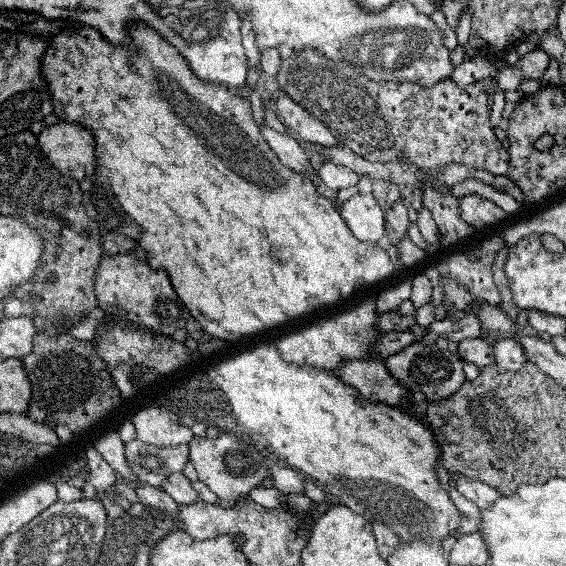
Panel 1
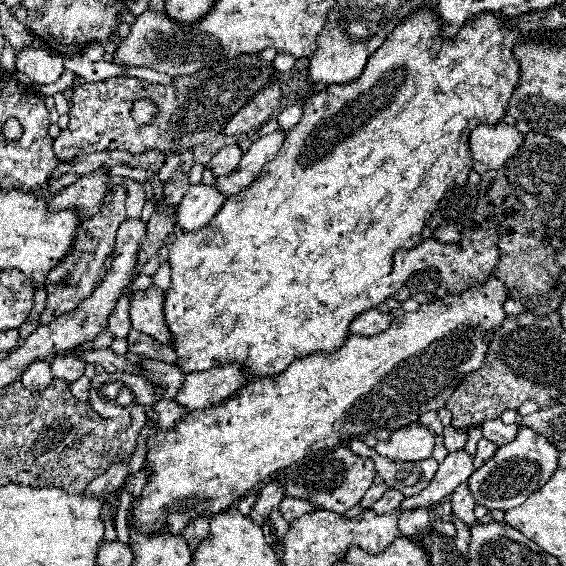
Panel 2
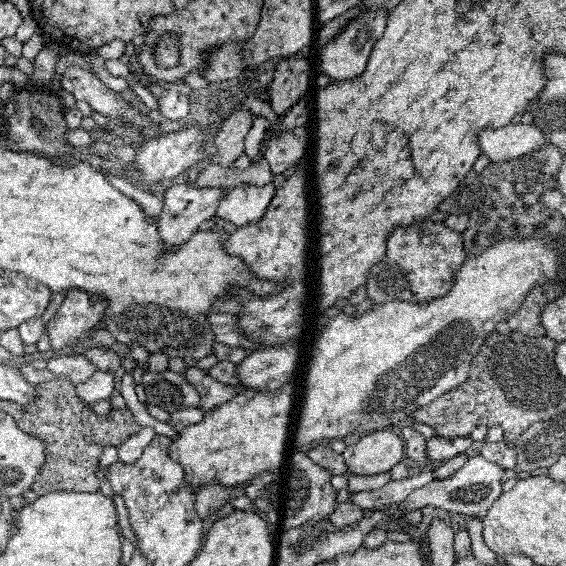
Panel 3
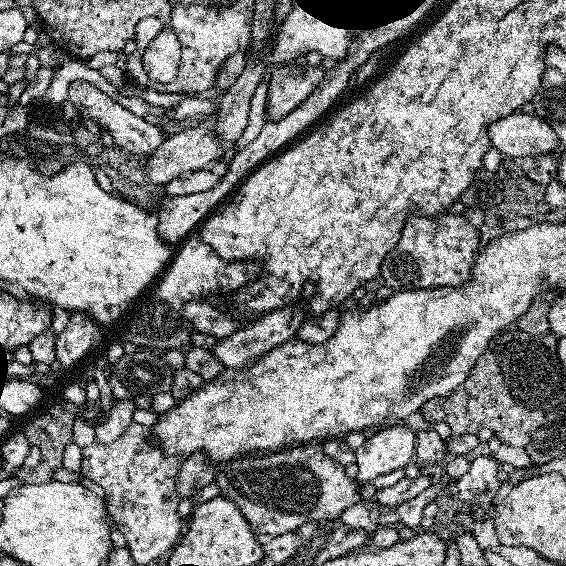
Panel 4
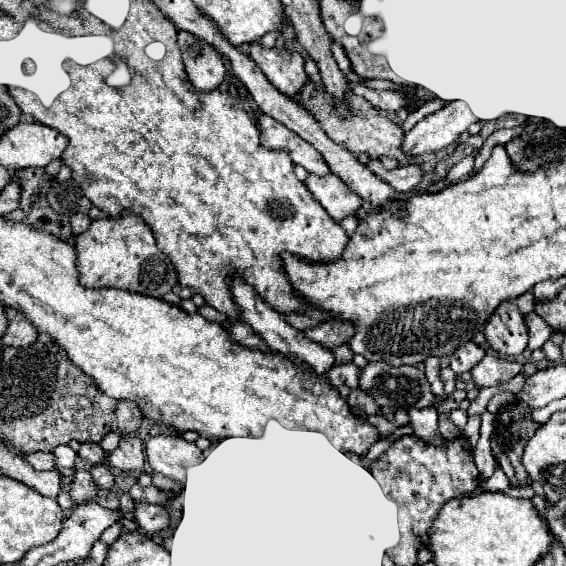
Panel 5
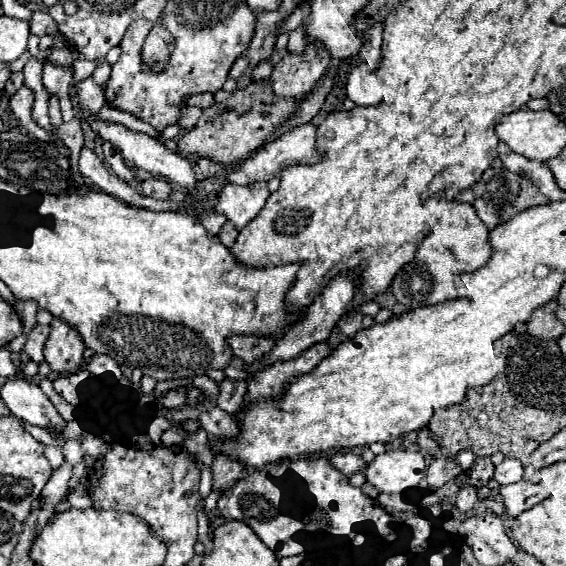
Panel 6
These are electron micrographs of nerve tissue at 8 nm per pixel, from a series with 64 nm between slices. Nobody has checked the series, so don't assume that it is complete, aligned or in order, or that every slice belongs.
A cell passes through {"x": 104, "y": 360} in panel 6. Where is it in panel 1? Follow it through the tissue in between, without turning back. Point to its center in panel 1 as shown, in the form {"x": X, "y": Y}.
{"x": 477, "y": 351}

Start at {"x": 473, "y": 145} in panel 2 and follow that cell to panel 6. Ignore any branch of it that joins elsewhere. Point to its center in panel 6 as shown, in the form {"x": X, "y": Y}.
{"x": 540, "y": 136}

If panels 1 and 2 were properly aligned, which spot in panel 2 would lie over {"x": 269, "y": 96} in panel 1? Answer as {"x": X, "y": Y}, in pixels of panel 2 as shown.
{"x": 287, "y": 92}

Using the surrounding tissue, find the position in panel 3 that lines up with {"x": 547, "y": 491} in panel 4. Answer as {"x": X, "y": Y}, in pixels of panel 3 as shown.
{"x": 540, "y": 494}

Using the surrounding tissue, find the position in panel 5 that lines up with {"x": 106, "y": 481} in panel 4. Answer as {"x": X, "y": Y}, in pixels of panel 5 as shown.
{"x": 448, "y": 491}

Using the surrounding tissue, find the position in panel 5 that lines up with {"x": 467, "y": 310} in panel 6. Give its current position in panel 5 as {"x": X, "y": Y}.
{"x": 103, "y": 297}

